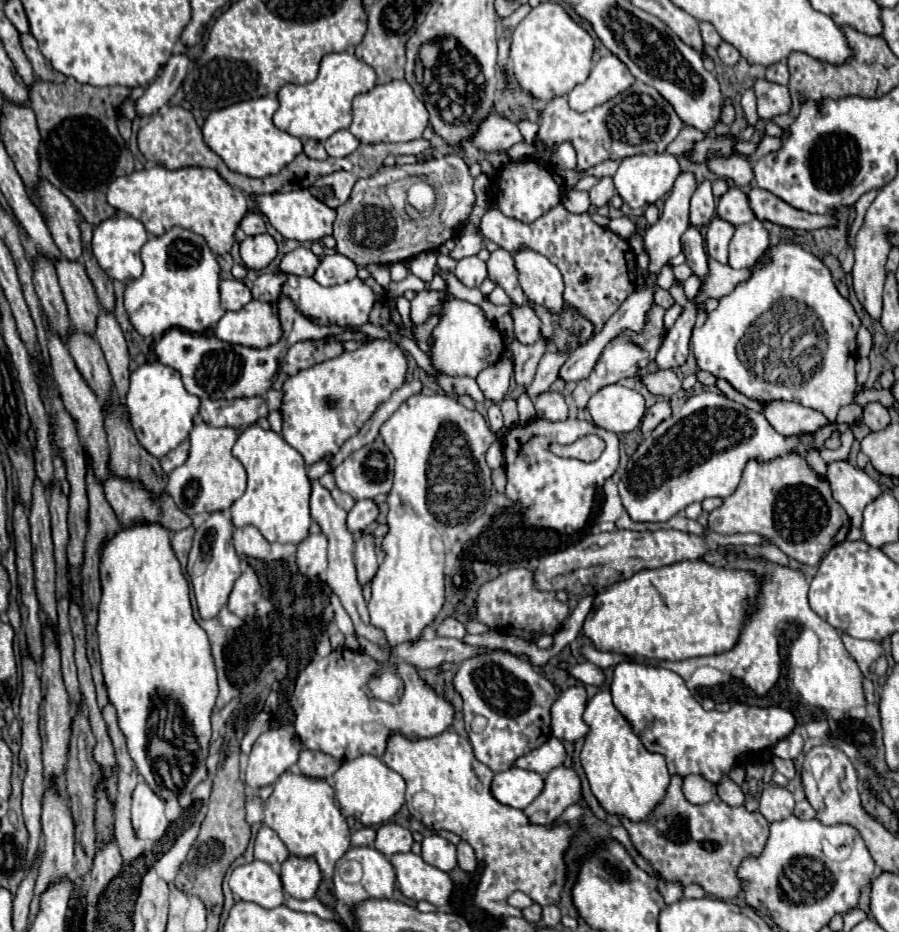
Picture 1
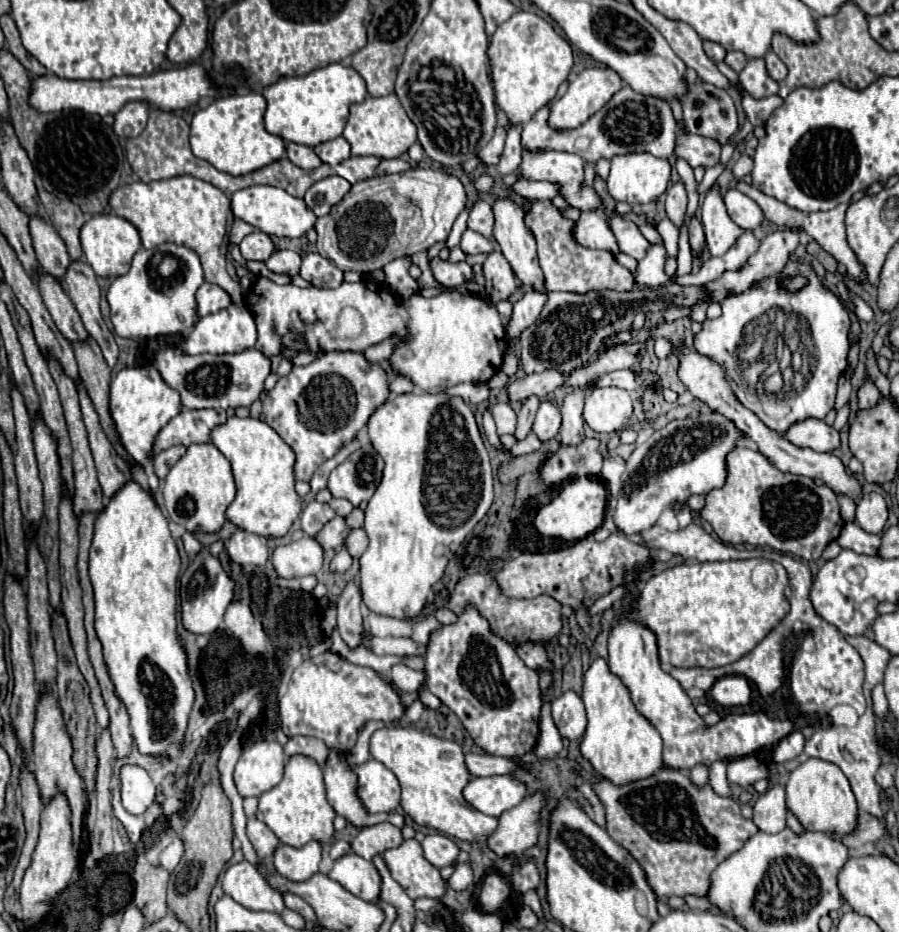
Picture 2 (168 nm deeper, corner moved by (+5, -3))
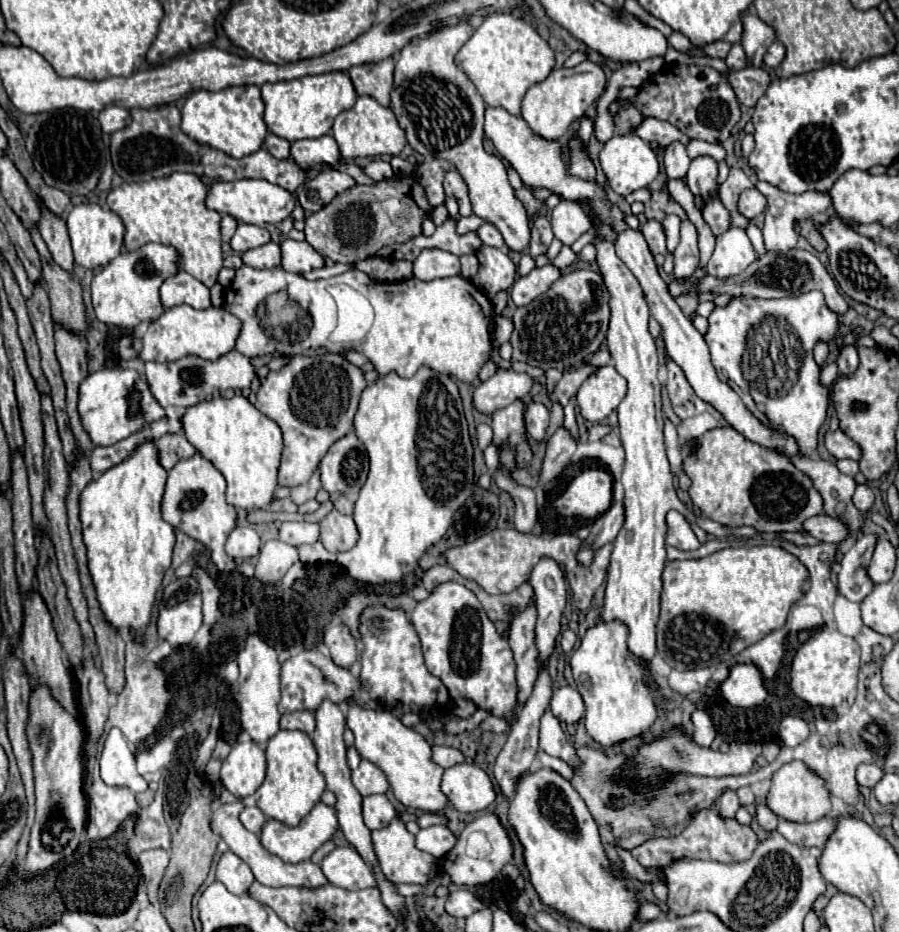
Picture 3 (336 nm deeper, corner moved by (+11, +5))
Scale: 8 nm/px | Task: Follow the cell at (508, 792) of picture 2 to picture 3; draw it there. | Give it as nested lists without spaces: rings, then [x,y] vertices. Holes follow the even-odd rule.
[[[460,763],[444,771],[442,791],[452,807],[462,813],[476,813],[490,807],[496,797],[496,785],[478,765]]]

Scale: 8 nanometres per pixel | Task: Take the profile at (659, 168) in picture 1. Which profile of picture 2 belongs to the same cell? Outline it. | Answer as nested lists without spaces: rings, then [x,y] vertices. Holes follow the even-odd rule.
[[[628,153],[628,155],[612,157],[610,175],[606,179],[608,193],[616,201],[626,201],[626,203],[648,203],[656,199],[666,191],[668,181],[670,181],[670,163],[650,153]]]

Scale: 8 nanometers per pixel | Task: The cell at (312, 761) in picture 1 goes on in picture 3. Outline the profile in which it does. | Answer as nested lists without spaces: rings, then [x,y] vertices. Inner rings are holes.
[[[294,711],[294,713],[286,713],[280,719],[280,729],[288,729],[288,731],[304,731],[308,735],[312,735],[312,731],[316,729],[316,719],[314,713],[310,711]]]

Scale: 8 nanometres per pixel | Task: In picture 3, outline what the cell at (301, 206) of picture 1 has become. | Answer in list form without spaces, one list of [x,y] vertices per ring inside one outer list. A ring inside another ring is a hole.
[[[238,179],[232,183],[210,185],[206,205],[208,205],[208,209],[232,215],[234,219],[238,219],[242,223],[254,223],[254,225],[274,223],[274,225],[278,225],[280,221],[290,217],[292,211],[296,209],[296,197],[290,191],[284,191],[282,187],[268,183],[266,179]]]

